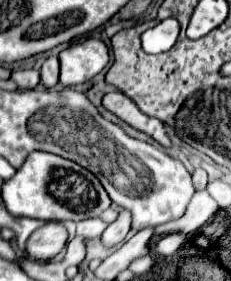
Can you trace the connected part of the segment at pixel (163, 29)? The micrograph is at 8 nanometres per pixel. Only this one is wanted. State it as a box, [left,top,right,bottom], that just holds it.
[142,20,178,54]

